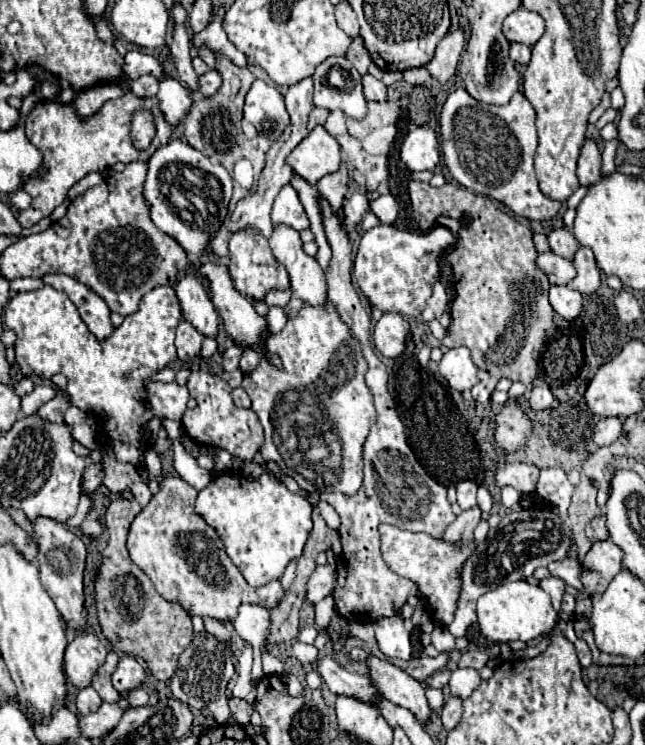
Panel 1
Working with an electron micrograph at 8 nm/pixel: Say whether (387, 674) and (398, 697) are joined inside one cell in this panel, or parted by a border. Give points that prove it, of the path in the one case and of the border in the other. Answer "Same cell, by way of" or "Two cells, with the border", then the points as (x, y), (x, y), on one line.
Same cell, by way of (388, 687)

